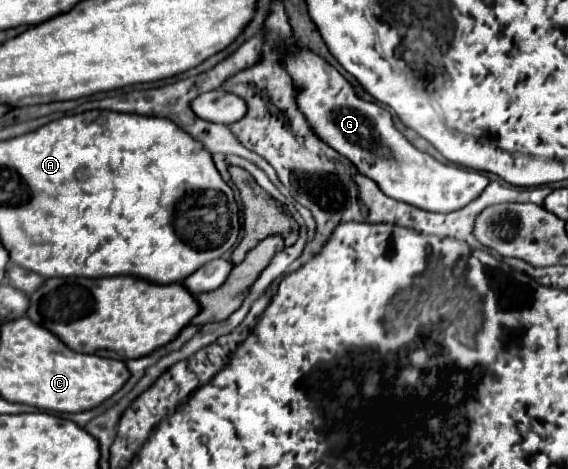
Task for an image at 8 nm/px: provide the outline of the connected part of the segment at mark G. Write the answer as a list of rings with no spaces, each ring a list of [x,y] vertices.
[[[289,53],[283,61],[293,79],[293,85],[299,89],[297,105],[317,137],[321,137],[337,153],[351,159],[355,167],[363,175],[371,177],[389,197],[425,211],[449,213],[471,203],[489,185],[489,179],[477,171],[441,163],[429,153],[415,149],[395,129],[389,111],[371,101],[359,99],[353,93],[349,81],[315,53]]]

